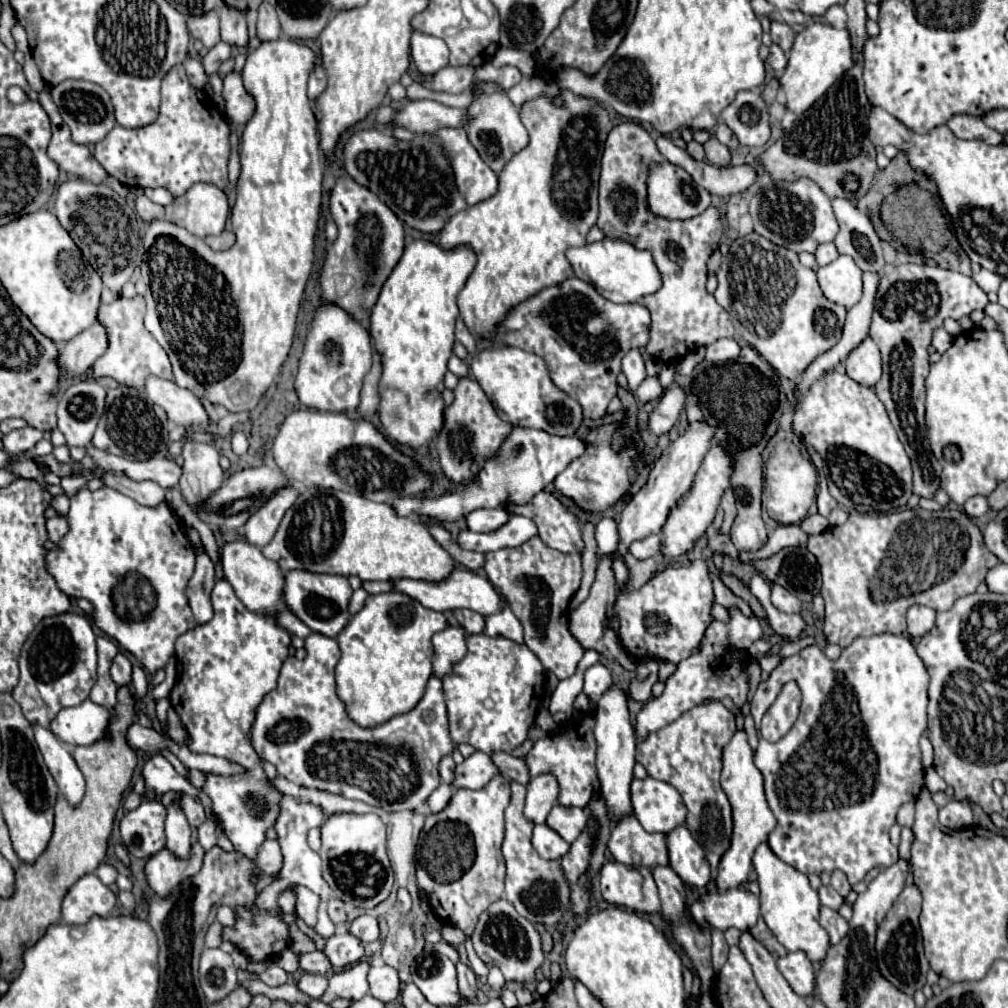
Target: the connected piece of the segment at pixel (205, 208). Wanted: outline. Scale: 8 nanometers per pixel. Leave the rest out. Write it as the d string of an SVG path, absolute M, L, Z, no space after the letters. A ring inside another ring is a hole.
M210 183L192 185L182 197L166 207L166 221L172 221L198 237L220 235L228 215L228 195Z

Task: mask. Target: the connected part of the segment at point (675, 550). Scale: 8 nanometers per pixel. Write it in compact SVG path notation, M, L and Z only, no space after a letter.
M714 443L702 461L700 471L698 471L690 491L676 503L676 507L670 511L670 515L664 523L664 529L662 529L664 539L662 539L662 549L660 549L662 559L674 561L696 547L698 539L706 533L708 525L714 521L724 491L730 487L728 477L732 477L732 457L728 457L728 451L724 447Z

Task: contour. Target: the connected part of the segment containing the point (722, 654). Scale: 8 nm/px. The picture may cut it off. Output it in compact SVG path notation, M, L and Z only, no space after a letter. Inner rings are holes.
M730 609L730 623L720 623L714 621L708 631L706 637L700 645L700 651L690 655L686 661L678 663L678 671L666 681L666 689L660 697L652 697L648 699L640 713L636 715L636 739L638 741L646 741L650 733L662 729L664 725L670 725L672 721L676 721L684 711L704 703L706 699L724 699L730 697L734 701L734 705L742 707L746 703L746 693L748 693L748 679L746 673L742 671L742 663L734 661L728 647L736 647L746 651L756 639L760 639L762 627L758 623L756 617L744 617L740 611Z

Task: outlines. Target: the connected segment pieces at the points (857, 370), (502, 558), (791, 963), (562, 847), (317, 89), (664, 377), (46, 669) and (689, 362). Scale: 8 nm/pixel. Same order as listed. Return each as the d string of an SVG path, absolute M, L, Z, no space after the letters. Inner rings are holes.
M866 337L846 359L846 373L864 387L876 387L882 377L882 359L878 345Z
M536 535L516 549L498 549L486 553L484 571L522 623L524 643L538 655L542 665L558 679L574 675L584 649L568 629L568 605L582 579L580 555L564 555L556 549L550 549Z
M794 951L788 953L786 957L776 961L780 973L788 981L788 985L794 989L796 995L800 997L810 997L816 989L816 975L812 961L806 957L804 951Z
M536 825L534 827L532 845L538 851L538 855L544 859L560 859L570 849L570 845L556 831L548 829L548 825Z
M316 65L316 71L310 75L308 79L308 97L314 101L320 97L320 93L324 93L324 89L328 87L328 77L324 73L322 65Z
M664 363L664 365L660 367L660 371L658 371L658 381L660 381L660 385L662 385L664 389L674 383L672 375L674 375L674 365L666 365L666 363Z
M62 613L46 617L28 635L20 653L20 683L12 697L30 723L48 727L60 709L76 707L88 699L96 683L96 635L86 617L78 613Z
M698 347L696 351L692 351L686 355L686 357L682 357L680 361L676 364L676 371L681 375L690 375L696 368L698 364L700 364L705 357L706 347Z

